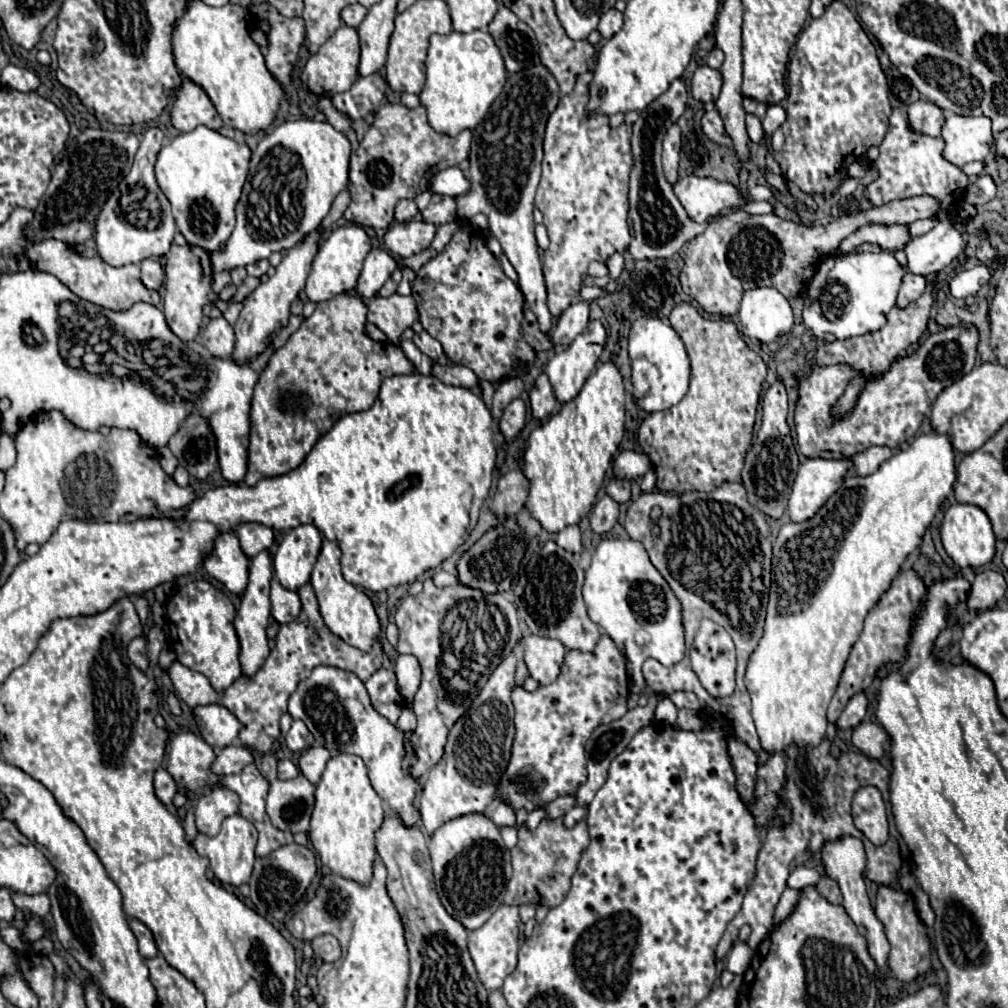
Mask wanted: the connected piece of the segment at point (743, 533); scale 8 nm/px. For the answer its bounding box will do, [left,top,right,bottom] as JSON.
[625,484,772,762]

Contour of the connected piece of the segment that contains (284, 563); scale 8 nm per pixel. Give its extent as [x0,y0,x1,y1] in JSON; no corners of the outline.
[273,524,321,590]

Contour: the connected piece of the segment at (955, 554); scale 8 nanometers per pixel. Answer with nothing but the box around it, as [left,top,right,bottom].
[941,504,995,568]

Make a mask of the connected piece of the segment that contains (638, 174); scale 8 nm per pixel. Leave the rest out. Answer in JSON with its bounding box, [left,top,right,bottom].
[629,78,705,260]

